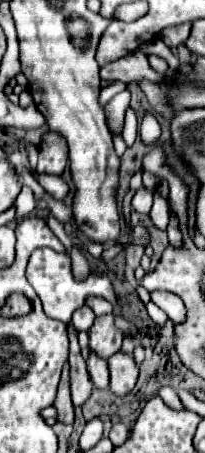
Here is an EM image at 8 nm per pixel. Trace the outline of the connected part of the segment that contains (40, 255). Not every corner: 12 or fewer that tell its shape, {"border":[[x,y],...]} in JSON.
{"border":[[37,249],[27,281],[63,323],[91,295],[117,301],[107,275],[75,281],[71,257]]}

